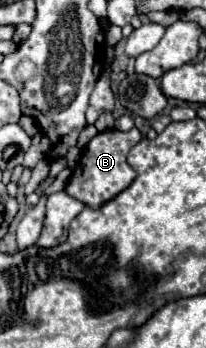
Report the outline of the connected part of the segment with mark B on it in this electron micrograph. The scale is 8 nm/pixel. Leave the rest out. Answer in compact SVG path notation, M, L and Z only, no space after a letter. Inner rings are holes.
M131 128L129 132L121 130L105 130L99 132L91 142L83 148L81 160L73 168L73 174L69 178L69 184L65 186L65 192L73 198L81 200L83 204L97 208L117 196L121 190L125 190L135 180L135 170L127 164L127 152L141 140L141 134L137 128Z

